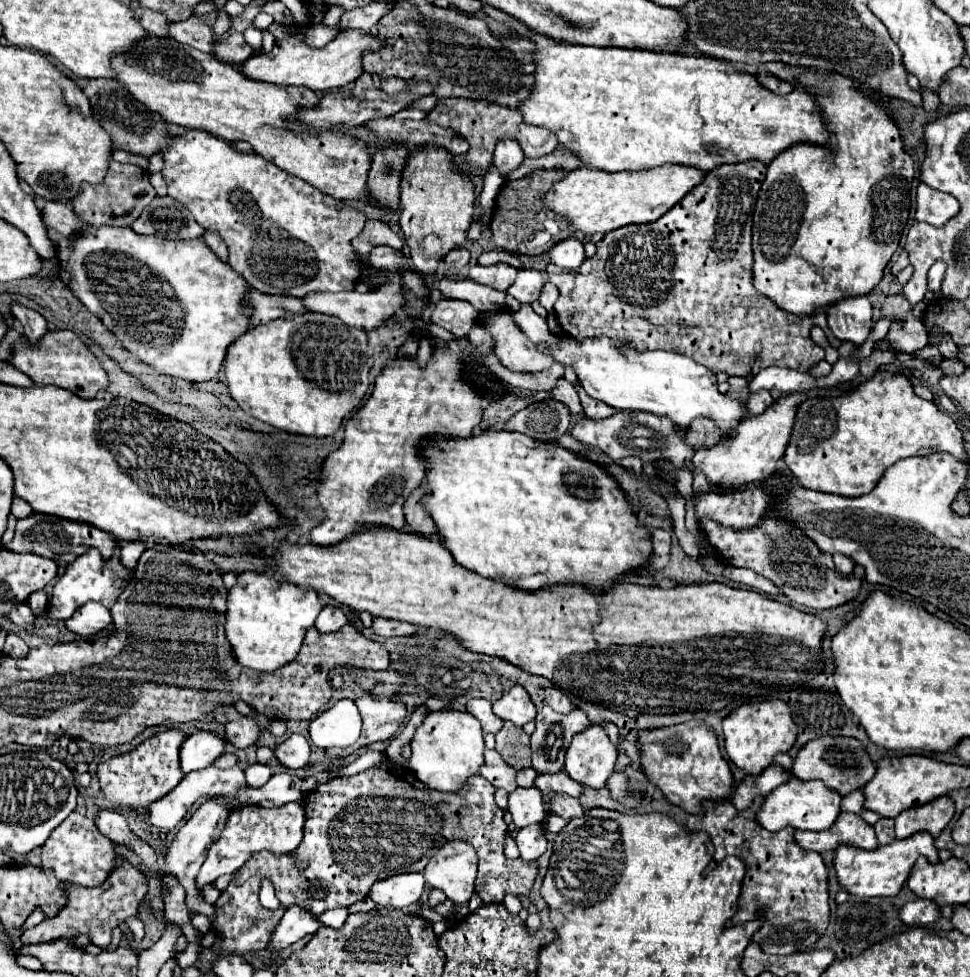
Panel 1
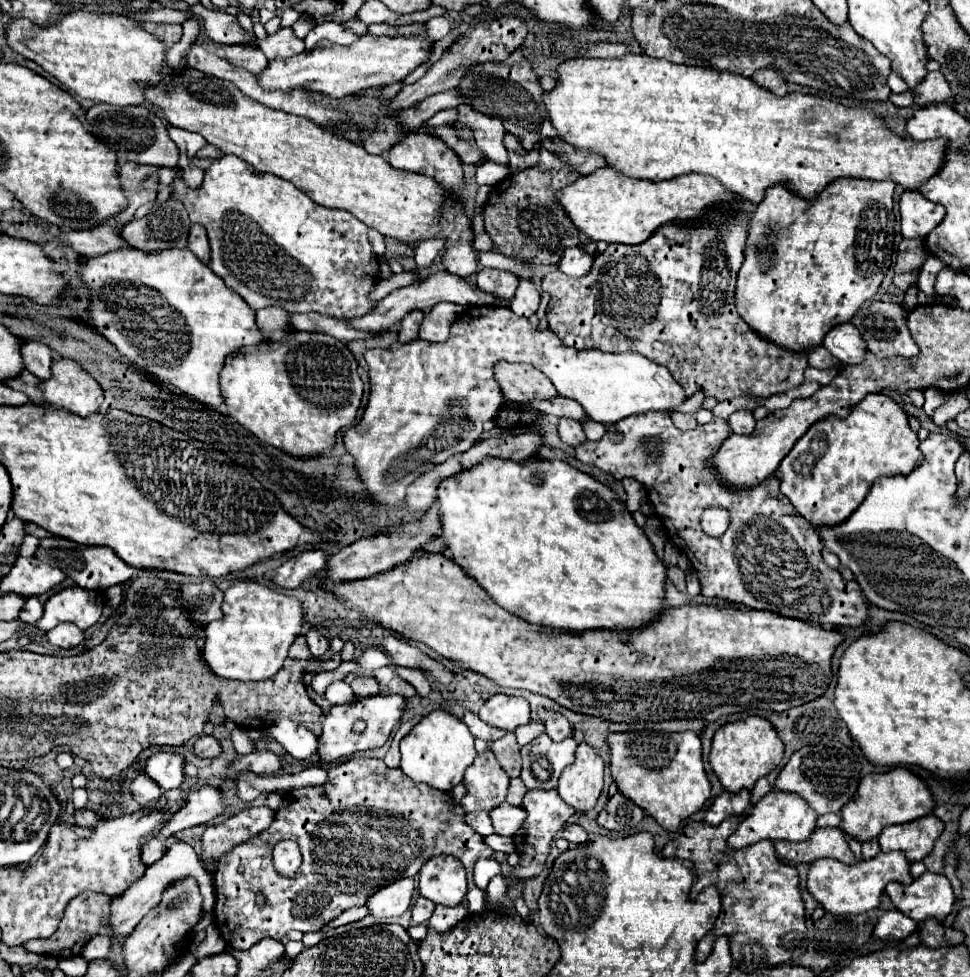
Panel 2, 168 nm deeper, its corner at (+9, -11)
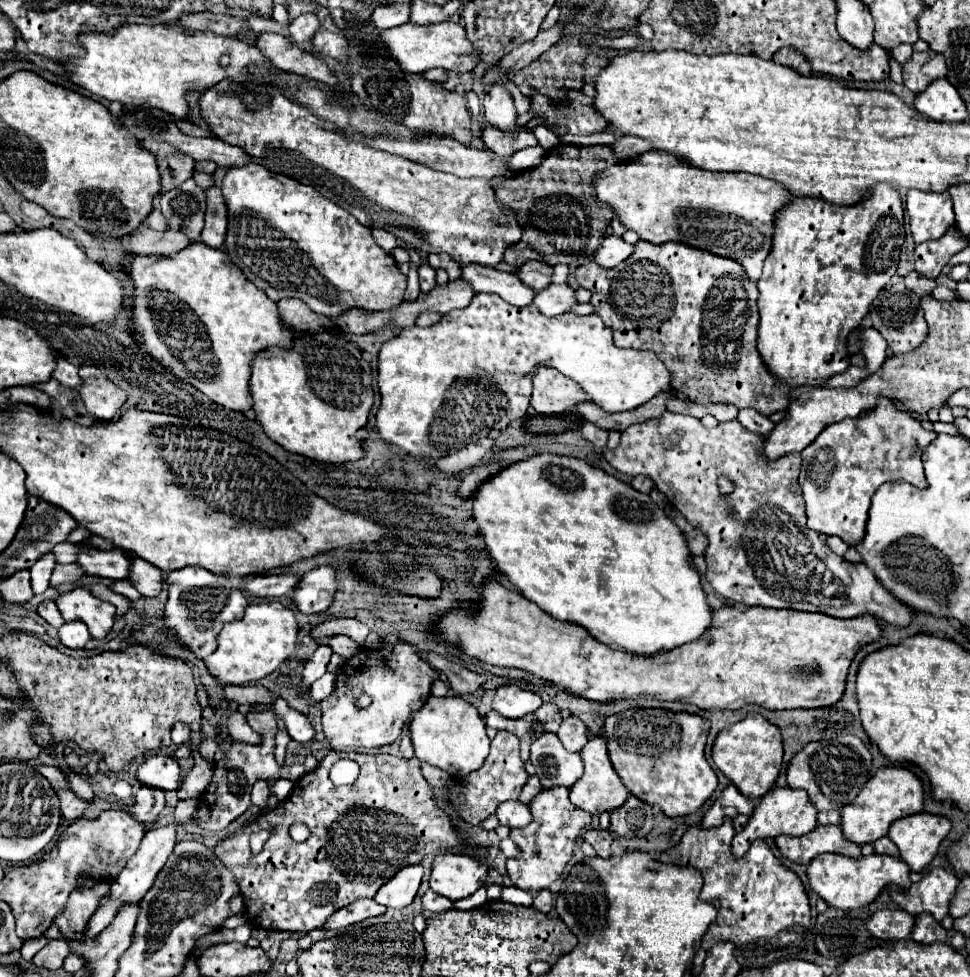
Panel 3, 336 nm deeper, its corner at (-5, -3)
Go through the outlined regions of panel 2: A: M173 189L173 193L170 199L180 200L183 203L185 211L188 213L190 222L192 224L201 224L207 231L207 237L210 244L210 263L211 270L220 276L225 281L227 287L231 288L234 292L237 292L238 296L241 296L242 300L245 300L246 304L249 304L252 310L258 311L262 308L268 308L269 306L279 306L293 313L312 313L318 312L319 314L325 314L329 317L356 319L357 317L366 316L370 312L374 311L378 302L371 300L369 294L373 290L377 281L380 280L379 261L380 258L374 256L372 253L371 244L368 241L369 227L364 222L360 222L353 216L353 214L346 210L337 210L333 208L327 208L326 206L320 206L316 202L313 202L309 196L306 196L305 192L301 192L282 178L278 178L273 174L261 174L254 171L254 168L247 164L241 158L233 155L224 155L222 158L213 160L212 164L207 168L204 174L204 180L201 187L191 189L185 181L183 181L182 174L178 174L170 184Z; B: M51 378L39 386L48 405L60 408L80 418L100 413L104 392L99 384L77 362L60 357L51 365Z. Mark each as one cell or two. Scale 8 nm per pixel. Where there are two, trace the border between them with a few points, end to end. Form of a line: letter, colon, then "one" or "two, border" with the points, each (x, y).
A: one
B: one

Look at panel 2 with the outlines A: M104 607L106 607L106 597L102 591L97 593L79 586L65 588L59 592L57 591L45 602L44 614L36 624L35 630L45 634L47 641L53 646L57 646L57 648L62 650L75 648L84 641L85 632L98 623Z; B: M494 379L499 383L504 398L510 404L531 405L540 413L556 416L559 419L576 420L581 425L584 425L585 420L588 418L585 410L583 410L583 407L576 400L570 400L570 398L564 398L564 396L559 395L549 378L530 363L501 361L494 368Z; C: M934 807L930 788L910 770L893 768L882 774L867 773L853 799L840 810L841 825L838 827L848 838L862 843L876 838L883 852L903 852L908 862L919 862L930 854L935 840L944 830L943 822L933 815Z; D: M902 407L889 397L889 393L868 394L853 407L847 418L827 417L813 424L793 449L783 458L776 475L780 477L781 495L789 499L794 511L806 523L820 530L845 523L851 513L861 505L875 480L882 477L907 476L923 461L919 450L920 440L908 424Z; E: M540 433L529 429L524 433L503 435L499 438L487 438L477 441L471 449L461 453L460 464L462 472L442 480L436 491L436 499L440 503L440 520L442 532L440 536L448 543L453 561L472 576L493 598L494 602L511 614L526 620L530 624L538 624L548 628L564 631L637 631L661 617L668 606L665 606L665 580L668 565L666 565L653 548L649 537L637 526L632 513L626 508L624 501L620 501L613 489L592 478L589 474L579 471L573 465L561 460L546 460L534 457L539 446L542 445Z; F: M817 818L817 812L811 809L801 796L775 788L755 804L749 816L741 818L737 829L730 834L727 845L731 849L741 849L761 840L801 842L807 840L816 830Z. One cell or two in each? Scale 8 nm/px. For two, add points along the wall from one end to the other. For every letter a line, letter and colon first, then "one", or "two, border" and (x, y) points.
A: two, border (84, 632), (72, 623), (64, 622), (52, 627), (45, 634)
B: two, border (559, 396), (552, 399), (537, 399), (530, 404)
C: two, border (932, 813), (929, 812), (904, 823), (887, 825), (876, 837)
D: one
E: two, border (533, 457), (528, 457), (522, 461), (490, 457), (462, 471)
F: one

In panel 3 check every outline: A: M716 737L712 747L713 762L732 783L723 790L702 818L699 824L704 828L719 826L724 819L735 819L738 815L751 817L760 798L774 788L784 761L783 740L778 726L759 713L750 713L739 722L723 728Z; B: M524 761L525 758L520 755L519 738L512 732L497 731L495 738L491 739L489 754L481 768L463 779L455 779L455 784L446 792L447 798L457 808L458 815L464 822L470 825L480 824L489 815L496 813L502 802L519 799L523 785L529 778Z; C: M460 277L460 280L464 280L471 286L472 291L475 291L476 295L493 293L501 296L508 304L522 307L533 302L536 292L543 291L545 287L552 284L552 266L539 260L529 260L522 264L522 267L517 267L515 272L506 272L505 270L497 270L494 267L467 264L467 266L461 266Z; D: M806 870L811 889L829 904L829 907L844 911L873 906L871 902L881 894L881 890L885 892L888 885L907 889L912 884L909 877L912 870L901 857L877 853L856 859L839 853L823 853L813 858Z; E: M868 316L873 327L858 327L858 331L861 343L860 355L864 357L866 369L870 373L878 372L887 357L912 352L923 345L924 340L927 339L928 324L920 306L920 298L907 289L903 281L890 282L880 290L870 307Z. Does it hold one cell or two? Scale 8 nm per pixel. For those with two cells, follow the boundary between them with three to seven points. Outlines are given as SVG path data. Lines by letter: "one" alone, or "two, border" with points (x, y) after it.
A: two, border (731, 783), (744, 795), (756, 802)
B: one
C: two, border (514, 272), (524, 282), (535, 293)
D: one
E: two, border (872, 328), (885, 341), (888, 356)

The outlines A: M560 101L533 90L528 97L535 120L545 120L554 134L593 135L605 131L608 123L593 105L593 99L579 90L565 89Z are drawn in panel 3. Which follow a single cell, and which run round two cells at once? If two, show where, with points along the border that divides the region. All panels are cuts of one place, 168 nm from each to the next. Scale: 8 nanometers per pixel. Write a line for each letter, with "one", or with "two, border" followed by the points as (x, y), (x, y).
A: one

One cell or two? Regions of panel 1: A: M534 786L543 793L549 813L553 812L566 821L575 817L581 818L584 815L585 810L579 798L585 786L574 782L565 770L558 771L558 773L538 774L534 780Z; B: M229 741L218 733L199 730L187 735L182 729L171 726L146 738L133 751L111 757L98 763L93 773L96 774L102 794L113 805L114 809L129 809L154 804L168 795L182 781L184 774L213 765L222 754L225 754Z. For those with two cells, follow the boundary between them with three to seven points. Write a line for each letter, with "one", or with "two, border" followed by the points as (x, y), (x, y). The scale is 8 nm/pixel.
A: two, border (578, 798), (564, 792), (554, 791), (548, 799), (548, 806), (551, 811)
B: two, border (189, 735), (181, 745), (179, 752), (179, 764), (184, 773)

